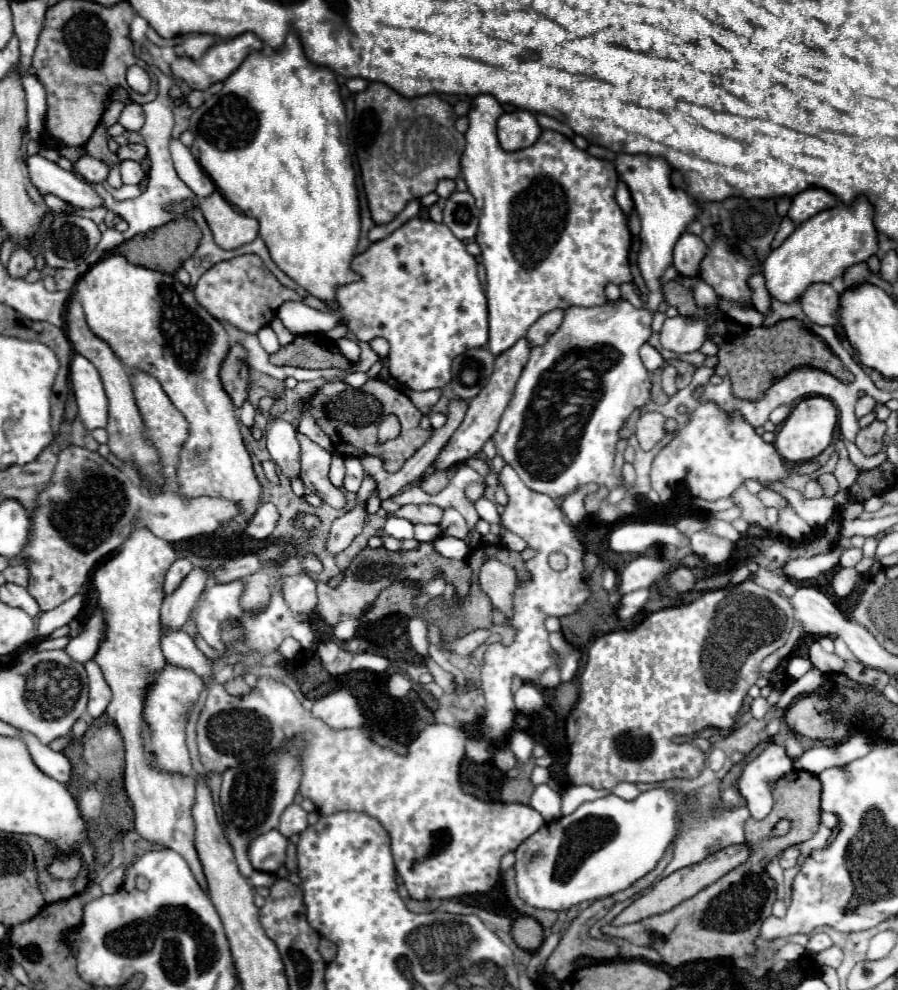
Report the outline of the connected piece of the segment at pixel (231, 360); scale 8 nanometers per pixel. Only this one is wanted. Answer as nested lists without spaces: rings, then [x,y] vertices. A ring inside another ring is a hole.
[[[233,344],[223,366],[221,366],[221,382],[227,394],[233,398],[233,404],[239,408],[251,388],[249,366],[247,366],[247,350],[241,344]]]

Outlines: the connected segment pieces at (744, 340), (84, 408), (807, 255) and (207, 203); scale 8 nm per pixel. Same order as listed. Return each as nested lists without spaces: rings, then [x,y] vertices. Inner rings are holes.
[[[719,318],[719,322],[709,324],[707,340],[717,344],[719,348],[719,354],[717,354],[719,364],[715,372],[719,376],[729,376],[731,390],[741,400],[763,398],[763,394],[769,390],[773,382],[777,382],[779,378],[787,376],[791,370],[801,366],[823,370],[839,378],[841,382],[851,382],[853,378],[853,374],[847,368],[843,368],[841,360],[827,346],[827,342],[821,336],[807,330],[801,320],[785,320],[771,328],[765,328],[765,326],[749,328],[727,318]]]
[[[75,354],[71,362],[71,384],[79,406],[79,418],[85,428],[91,432],[95,428],[107,426],[107,394],[103,390],[103,382],[95,366]]]
[[[857,198],[851,206],[837,204],[831,210],[823,210],[799,224],[795,232],[773,250],[763,262],[765,286],[771,298],[791,304],[799,300],[799,294],[813,282],[833,282],[843,276],[853,264],[865,262],[877,252],[877,230],[873,226],[873,208],[867,198]]]
[[[217,190],[199,202],[199,208],[213,232],[215,242],[223,250],[235,250],[247,242],[253,242],[259,230],[259,222],[237,212]]]

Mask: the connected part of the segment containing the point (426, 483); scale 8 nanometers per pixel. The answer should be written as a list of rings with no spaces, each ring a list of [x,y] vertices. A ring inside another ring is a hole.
[[[435,472],[429,478],[425,478],[419,486],[427,492],[427,494],[437,494],[439,490],[443,490],[443,486],[447,486],[449,482],[449,474],[447,472]]]

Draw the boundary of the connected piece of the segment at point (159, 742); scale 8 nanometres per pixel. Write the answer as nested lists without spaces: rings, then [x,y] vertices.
[[[167,664],[165,670],[159,674],[157,682],[149,688],[145,696],[145,722],[147,730],[143,734],[145,748],[153,754],[157,754],[157,768],[165,772],[179,772],[179,774],[191,774],[191,760],[189,750],[185,744],[185,724],[187,714],[197,700],[199,692],[203,690],[203,680],[193,674],[191,670],[177,668]]]

